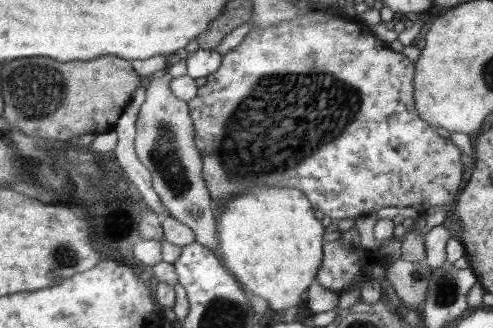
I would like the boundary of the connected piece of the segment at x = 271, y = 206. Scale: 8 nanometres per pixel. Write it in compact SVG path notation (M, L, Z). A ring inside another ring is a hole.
M257 184L245 187L241 194L231 198L219 209L216 218L216 238L218 255L227 271L245 289L267 300L267 304L275 312L289 307L302 306L303 294L311 286L321 266L323 258L324 227L314 216L309 199L301 190L293 188L267 188Z

